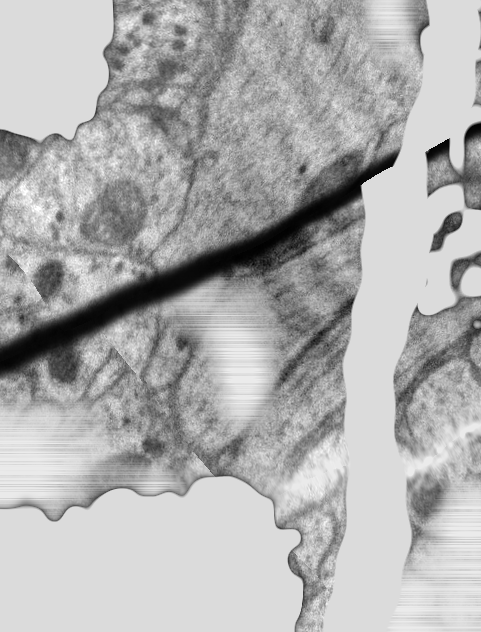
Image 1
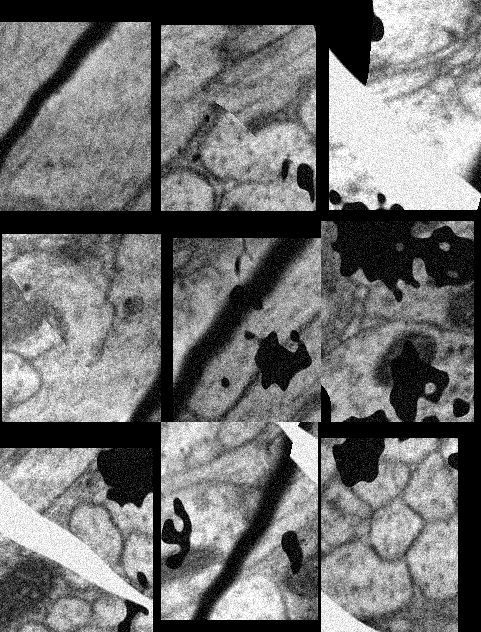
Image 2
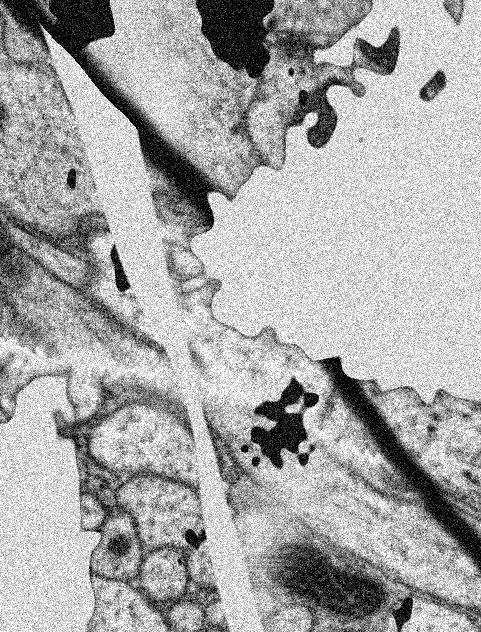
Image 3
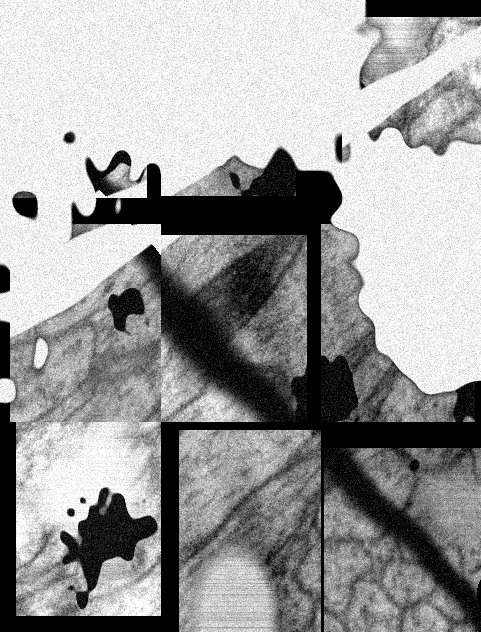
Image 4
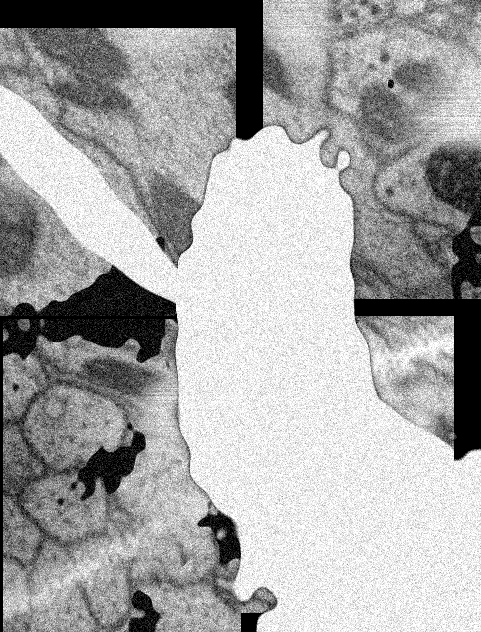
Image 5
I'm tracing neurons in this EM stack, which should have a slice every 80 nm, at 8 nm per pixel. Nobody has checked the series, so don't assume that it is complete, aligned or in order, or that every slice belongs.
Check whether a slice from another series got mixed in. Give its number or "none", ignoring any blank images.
none

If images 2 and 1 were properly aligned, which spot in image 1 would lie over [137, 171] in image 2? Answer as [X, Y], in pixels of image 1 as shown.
[474, 191]

